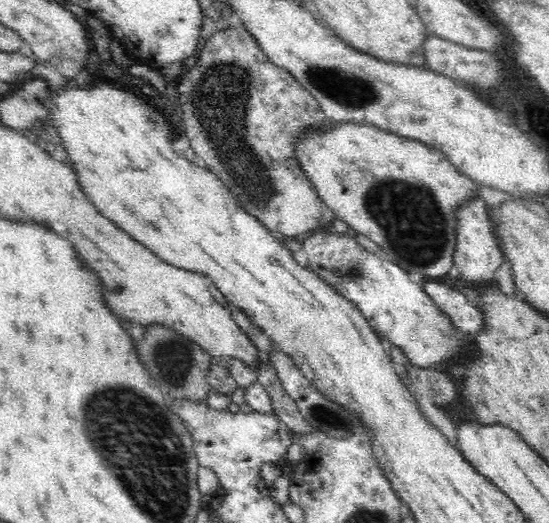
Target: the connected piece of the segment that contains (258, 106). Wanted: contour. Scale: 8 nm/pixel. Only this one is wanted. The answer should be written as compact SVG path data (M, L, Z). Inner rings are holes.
M235 26L231 29L220 30L211 35L205 41L205 46L201 50L199 60L185 74L181 75L181 79L177 80L177 92L179 93L178 101L183 108L183 124L185 124L185 136L191 140L190 146L198 163L205 163L206 169L215 174L219 180L236 196L238 203L247 211L247 214L254 216L268 230L273 232L281 232L285 237L303 236L303 238L315 229L325 229L331 222L331 216L335 218L334 212L327 207L323 199L319 196L317 189L314 188L310 178L304 173L297 157L294 155L294 142L300 137L300 134L307 129L316 129L317 127L335 126L335 122L331 122L320 109L319 103L308 93L307 90L297 82L297 79L283 67L277 66L265 54L257 44L257 41L244 29L244 26Z

